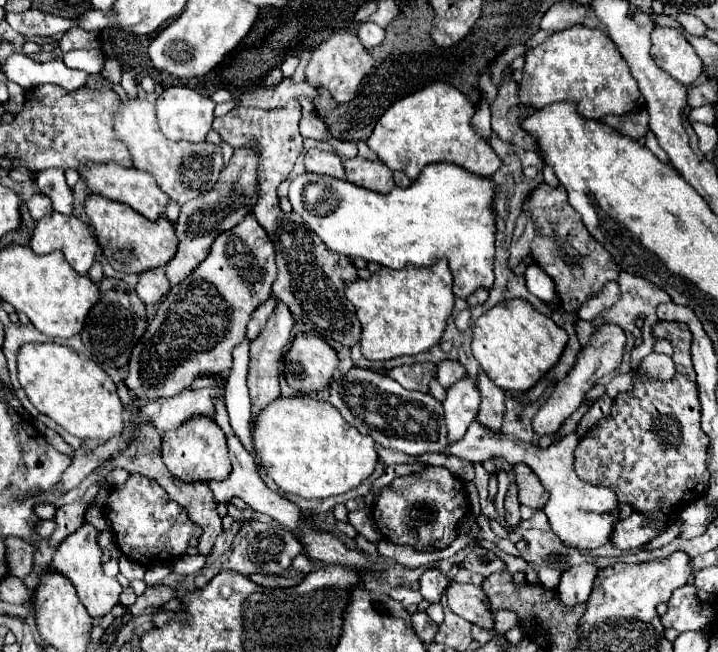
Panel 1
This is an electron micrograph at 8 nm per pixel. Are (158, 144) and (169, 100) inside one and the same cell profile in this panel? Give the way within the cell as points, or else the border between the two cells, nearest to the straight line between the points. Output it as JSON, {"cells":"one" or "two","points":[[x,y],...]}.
{"cells":"two","points":[[155,105],[155,112],[157,115],[157,120],[160,129],[168,139],[171,139],[172,141],[183,141],[190,143],[201,143],[206,140]]}

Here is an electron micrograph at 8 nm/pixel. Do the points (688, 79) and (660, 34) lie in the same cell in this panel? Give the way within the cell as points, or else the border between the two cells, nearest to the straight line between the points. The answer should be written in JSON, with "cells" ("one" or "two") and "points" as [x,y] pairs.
{"cells":"one","points":[[688,68],[673,54]]}

